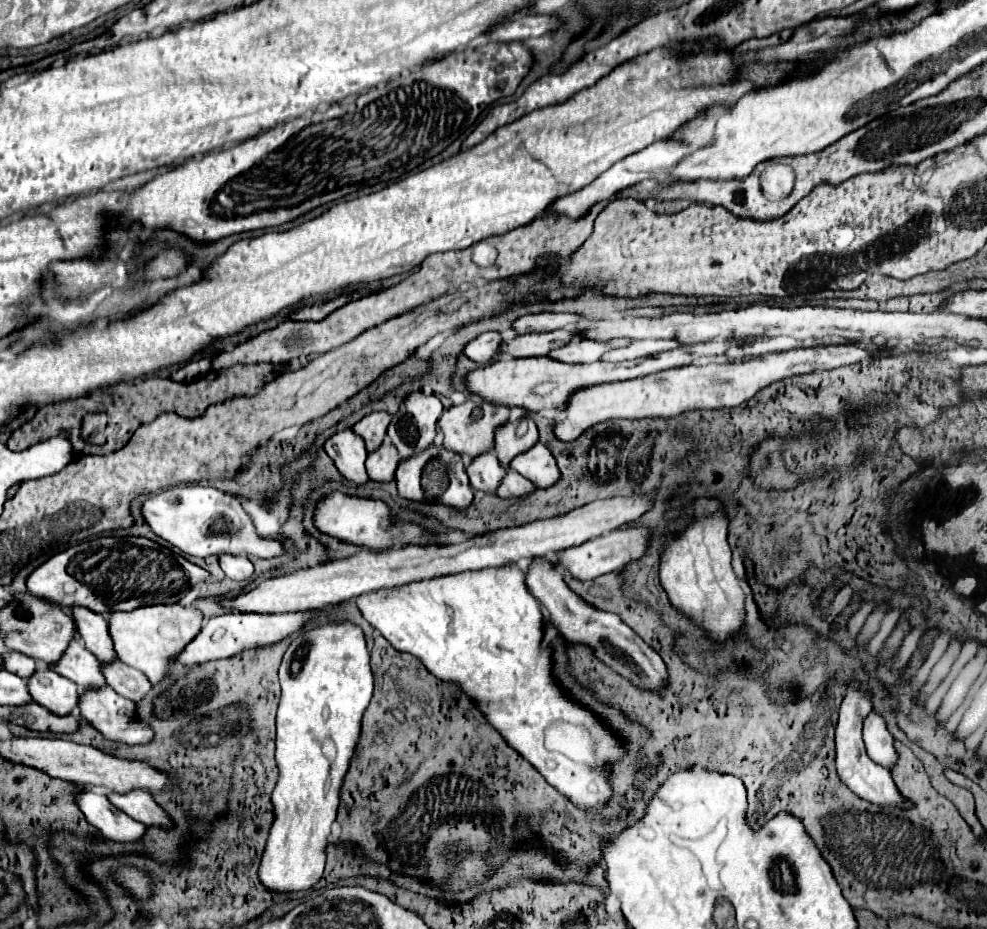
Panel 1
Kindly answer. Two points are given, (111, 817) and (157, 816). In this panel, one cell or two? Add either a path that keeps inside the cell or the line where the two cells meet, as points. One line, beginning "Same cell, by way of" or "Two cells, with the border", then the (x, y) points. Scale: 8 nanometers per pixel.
Two cells, with the border (108, 796), (113, 806), (116, 806), (119, 810), (125, 812), (126, 815), (131, 816), (137, 822), (141, 822), (141, 824), (145, 824), (147, 827)

